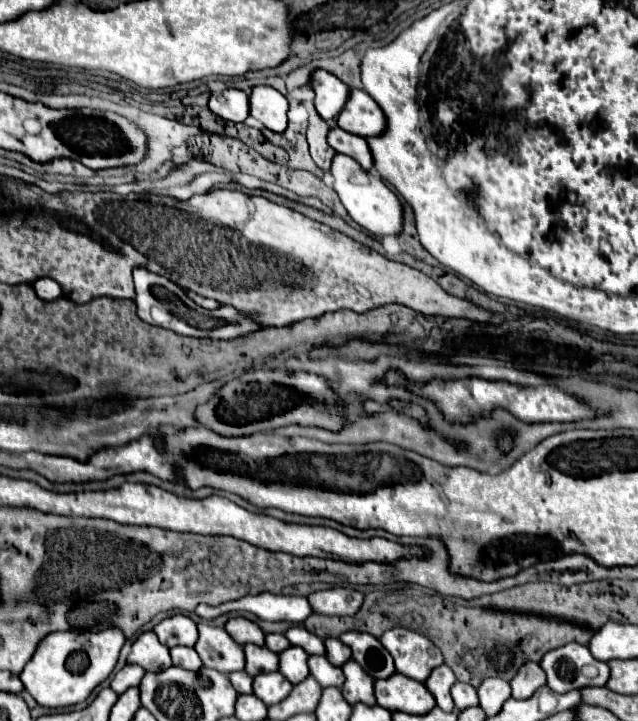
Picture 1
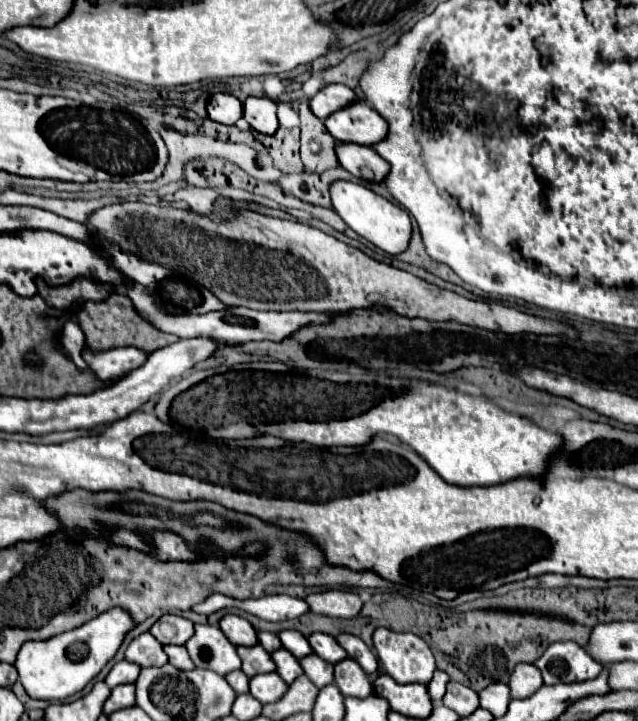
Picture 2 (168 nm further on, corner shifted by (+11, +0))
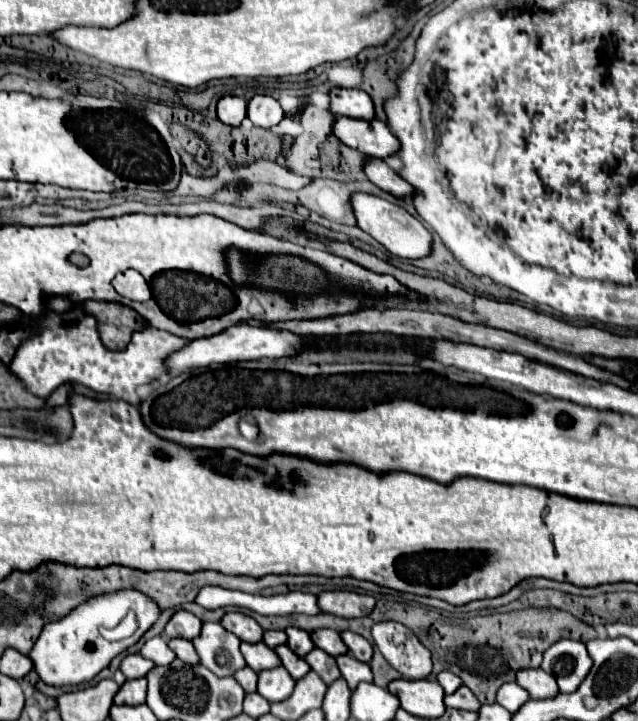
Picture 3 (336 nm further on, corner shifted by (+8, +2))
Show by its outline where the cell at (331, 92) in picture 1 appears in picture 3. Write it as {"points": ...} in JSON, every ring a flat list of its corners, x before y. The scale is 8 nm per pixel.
{"points":[[333,88,329,92,331,106,329,112,335,116,349,116,349,118,367,118,375,116,371,98,359,88]]}

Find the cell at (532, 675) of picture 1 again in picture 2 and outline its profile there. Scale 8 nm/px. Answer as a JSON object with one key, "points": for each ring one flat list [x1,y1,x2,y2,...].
{"points":[[520,664,516,666,514,674,510,676,510,690,512,698,528,698,542,686,542,674,534,664]]}

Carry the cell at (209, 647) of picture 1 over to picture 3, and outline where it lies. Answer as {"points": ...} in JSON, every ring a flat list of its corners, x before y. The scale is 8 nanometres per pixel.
{"points":[[203,622,201,634,193,640,199,662,217,676,233,676,233,672,245,668,239,644,241,640,217,622]]}

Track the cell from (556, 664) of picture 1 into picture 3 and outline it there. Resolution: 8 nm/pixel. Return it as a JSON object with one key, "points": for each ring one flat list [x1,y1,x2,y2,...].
{"points":[[559,640,543,654,541,668,557,680,561,692,575,692,593,666,583,642]]}

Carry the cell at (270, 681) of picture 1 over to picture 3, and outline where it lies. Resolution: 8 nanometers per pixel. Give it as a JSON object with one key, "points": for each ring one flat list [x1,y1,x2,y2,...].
{"points":[[283,666,259,672,257,692,263,694,269,702,281,702,281,700,289,698,293,688,295,688,295,680,291,680,291,676,287,676,287,670]]}

